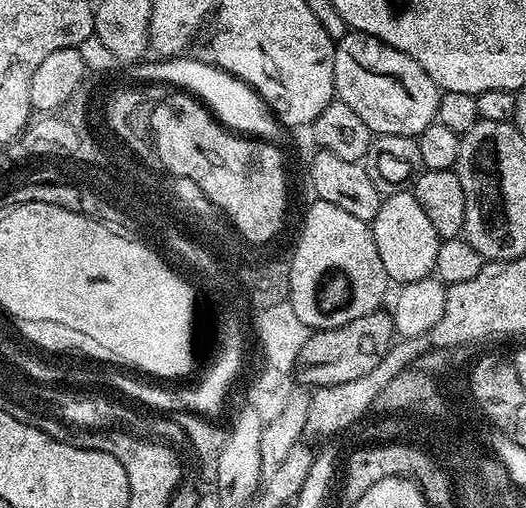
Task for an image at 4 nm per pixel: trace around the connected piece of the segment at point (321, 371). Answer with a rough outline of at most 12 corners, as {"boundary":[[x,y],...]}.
{"boundary":[[385,309],[313,331],[295,375],[313,389],[371,373],[394,335]]}

